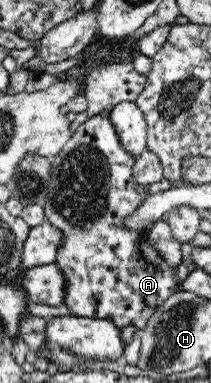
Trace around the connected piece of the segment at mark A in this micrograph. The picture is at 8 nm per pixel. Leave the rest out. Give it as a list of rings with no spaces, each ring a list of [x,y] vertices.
[[[104,114],[89,117],[75,130],[59,154],[50,159],[51,174],[42,205],[47,222],[62,234],[54,263],[61,269],[65,281],[63,304],[73,316],[111,320],[120,329],[129,325],[142,329],[155,307],[181,290],[183,280],[177,279],[176,269],[153,248],[149,231],[132,232],[126,227],[126,218],[151,196],[149,186],[137,185],[133,178],[135,156],[123,148],[113,122]]]

